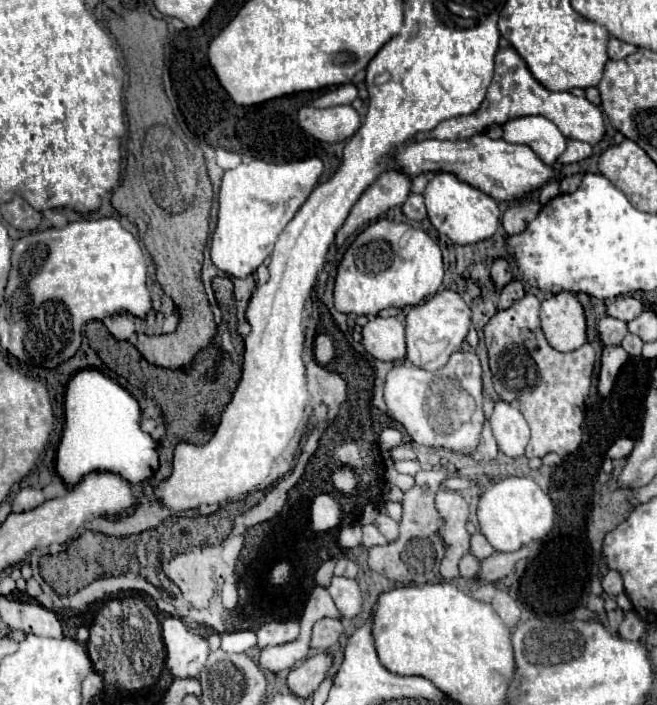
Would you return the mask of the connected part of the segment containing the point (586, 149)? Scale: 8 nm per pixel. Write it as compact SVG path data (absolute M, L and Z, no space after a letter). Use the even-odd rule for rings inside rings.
M568 140L568 148L566 152L558 158L560 164L574 164L574 162L582 162L586 158L592 156L592 146L580 140Z

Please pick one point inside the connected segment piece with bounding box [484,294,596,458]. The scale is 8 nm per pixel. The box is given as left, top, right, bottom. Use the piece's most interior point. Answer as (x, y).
(553, 386)

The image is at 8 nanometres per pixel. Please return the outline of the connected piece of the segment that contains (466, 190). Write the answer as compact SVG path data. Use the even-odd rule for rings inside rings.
M438 172L424 190L428 218L440 234L446 234L454 244L476 244L490 238L498 230L500 210L496 200L492 200L482 190L462 182L450 172Z

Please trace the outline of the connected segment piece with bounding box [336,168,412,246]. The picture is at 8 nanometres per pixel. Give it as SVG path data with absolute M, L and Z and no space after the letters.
M394 168L382 172L350 210L344 226L336 236L336 246L340 246L358 228L364 228L368 226L368 222L372 224L378 218L382 218L390 208L404 204L404 200L410 194L410 186L412 180L404 172Z

